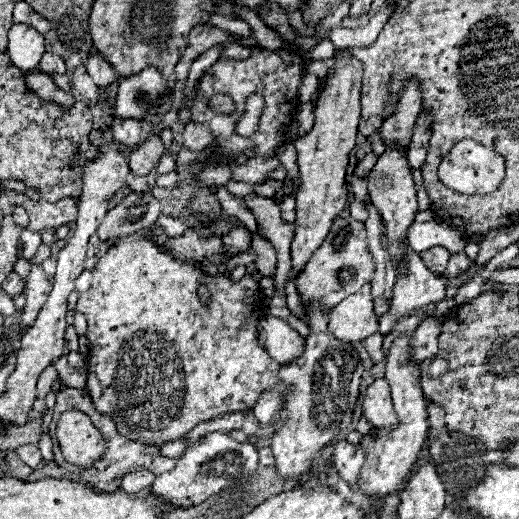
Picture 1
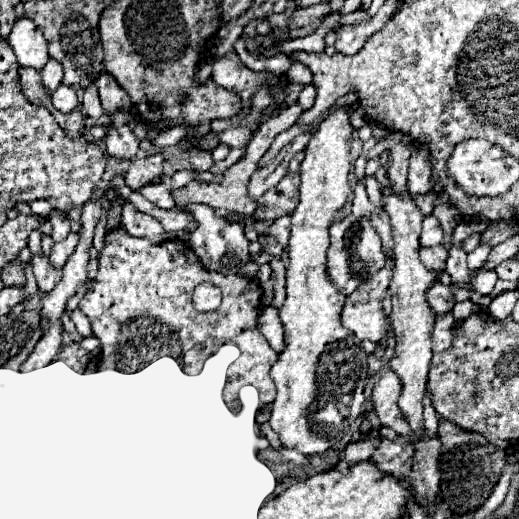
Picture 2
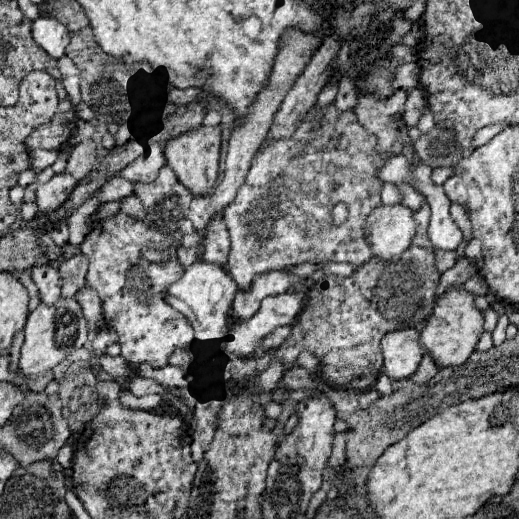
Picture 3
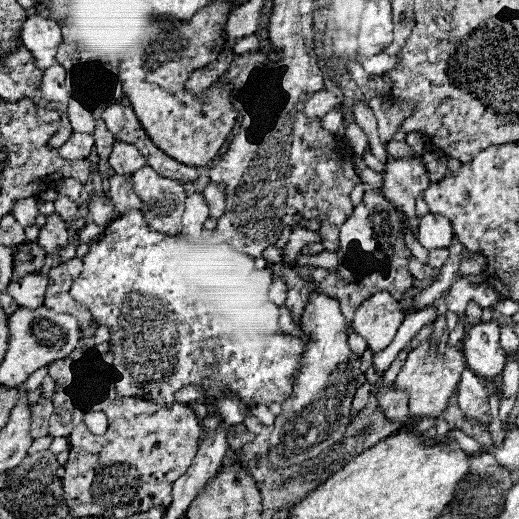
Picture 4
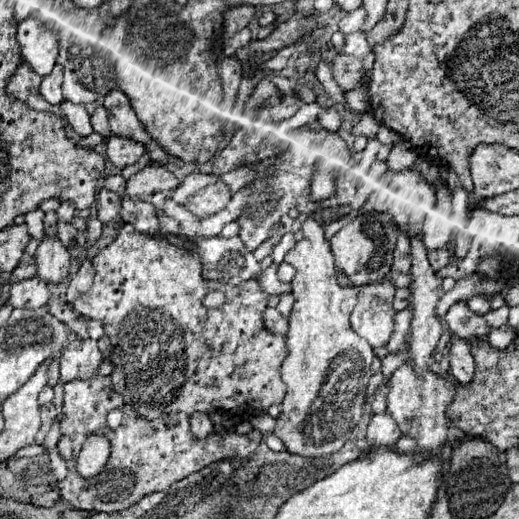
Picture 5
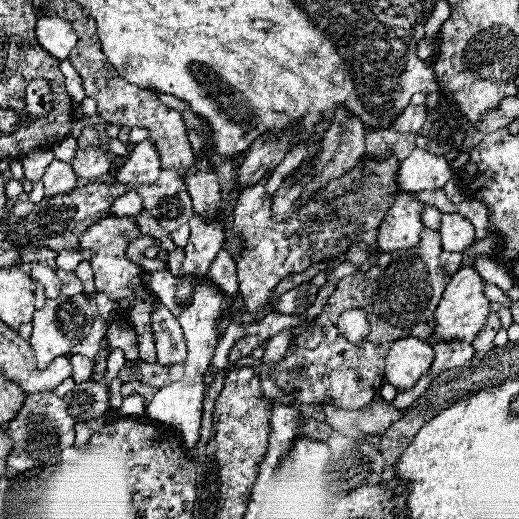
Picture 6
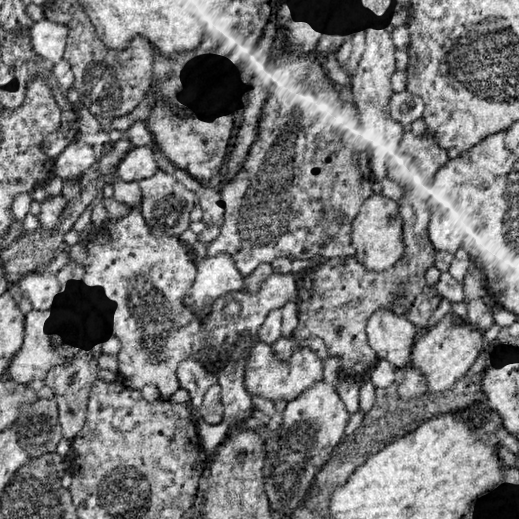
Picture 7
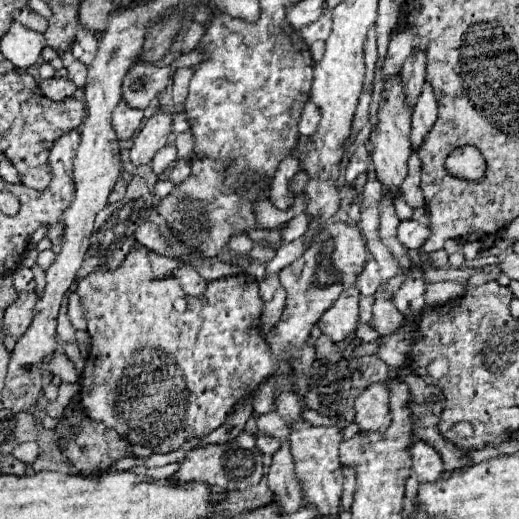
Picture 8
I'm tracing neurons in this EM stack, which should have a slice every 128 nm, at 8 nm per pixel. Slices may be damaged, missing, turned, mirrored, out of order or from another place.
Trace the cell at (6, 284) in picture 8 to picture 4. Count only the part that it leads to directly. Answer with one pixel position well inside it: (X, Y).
(30, 257)

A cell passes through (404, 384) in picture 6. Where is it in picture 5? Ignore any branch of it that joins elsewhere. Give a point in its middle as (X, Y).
(374, 317)

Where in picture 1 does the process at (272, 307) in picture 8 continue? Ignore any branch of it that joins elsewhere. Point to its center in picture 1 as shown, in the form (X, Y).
(272, 228)

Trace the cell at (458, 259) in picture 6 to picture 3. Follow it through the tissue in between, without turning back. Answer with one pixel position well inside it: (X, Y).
(445, 261)

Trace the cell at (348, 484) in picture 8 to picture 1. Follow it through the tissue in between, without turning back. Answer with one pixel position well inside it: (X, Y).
(348, 458)

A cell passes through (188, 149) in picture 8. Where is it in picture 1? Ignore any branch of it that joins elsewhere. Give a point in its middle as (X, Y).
(196, 137)

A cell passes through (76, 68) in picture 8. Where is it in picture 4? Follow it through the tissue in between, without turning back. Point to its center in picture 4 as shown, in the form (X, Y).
(105, 140)

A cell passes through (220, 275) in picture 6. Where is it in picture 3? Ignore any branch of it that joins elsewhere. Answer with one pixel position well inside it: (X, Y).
(216, 249)

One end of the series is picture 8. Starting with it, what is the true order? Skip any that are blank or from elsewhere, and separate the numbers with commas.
8, 1, 2, 5, 4, 7, 3, 6

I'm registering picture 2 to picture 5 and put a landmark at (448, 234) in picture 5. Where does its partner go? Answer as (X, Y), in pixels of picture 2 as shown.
(443, 234)

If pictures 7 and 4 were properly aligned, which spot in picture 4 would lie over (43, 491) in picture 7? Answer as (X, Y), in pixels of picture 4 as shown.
(40, 489)

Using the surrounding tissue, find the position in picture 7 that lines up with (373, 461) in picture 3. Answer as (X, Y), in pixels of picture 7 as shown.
(376, 463)

